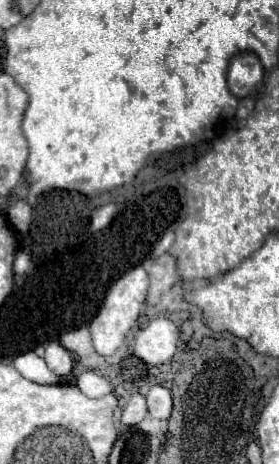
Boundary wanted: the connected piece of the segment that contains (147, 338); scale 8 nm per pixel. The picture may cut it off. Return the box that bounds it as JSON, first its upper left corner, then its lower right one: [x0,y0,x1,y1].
[135,317,179,365]

